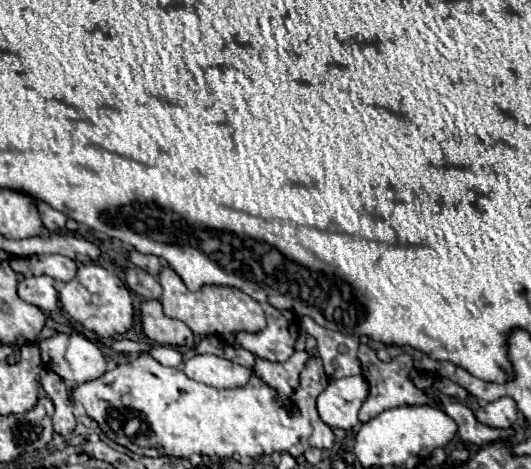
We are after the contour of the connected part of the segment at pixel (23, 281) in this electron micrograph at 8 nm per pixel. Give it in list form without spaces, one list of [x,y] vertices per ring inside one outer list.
[[[24,276],[24,278],[20,278],[18,296],[24,302],[42,308],[44,312],[56,310],[58,292],[56,292],[54,280],[50,276]]]

